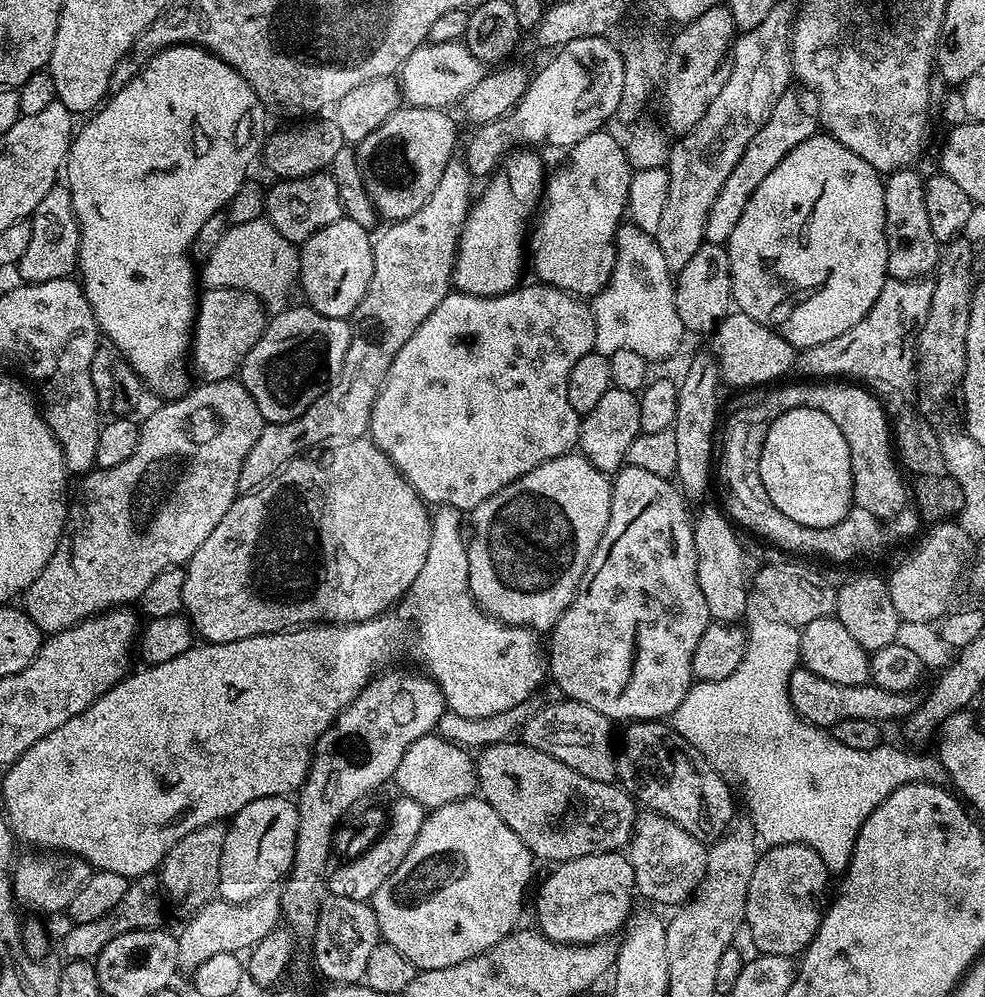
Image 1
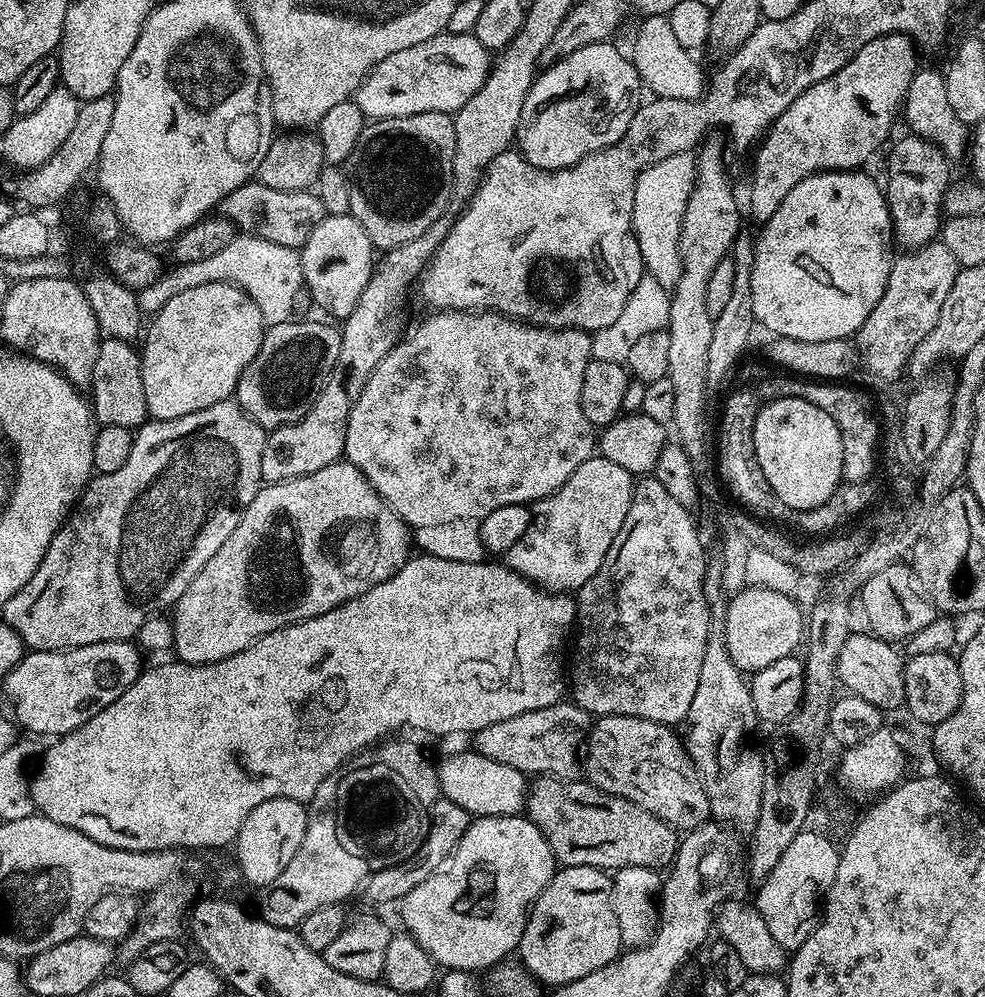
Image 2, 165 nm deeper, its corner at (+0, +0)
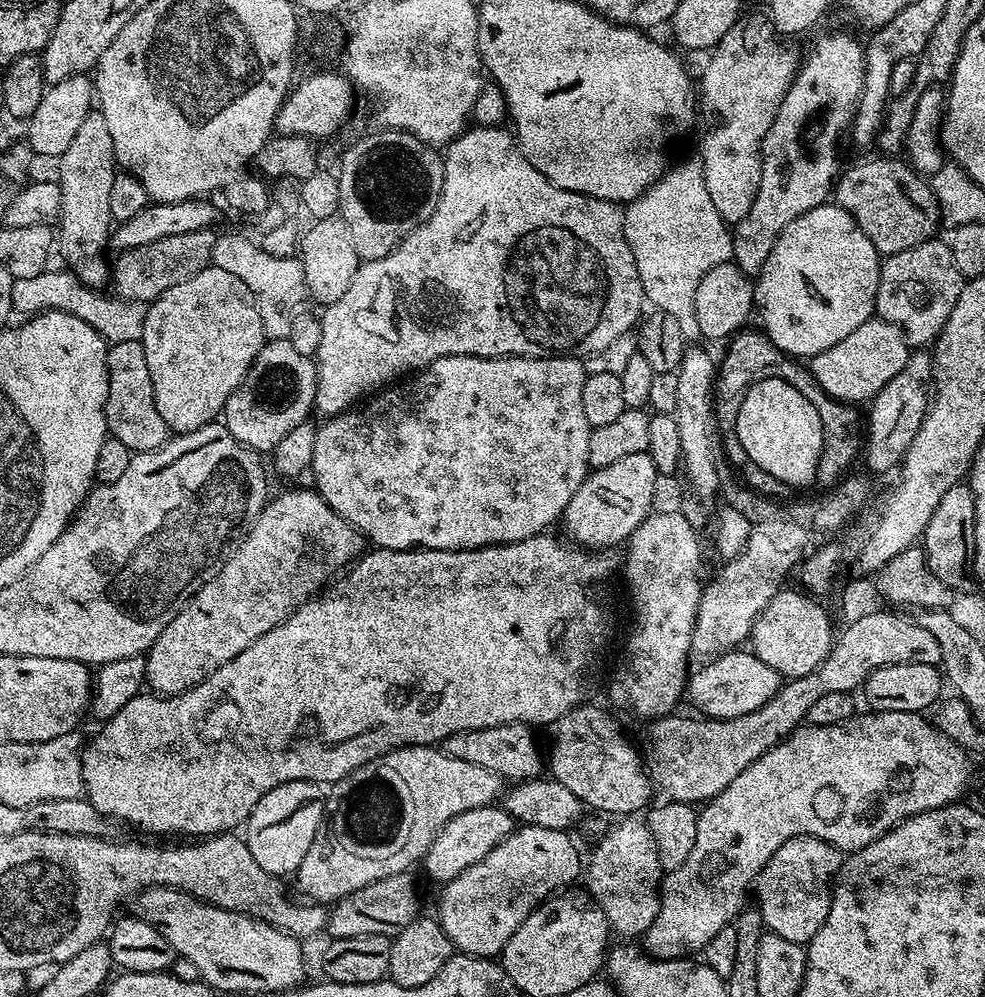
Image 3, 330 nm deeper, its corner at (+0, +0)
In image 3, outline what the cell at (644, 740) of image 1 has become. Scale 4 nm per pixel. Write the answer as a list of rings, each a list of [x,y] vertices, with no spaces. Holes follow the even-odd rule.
[[[587,702],[581,703],[579,706],[572,708],[566,713],[560,720],[556,721],[554,724],[547,725],[546,732],[548,732],[548,748],[546,744],[546,768],[550,773],[551,779],[562,782],[562,786],[566,786],[566,790],[570,790],[579,799],[581,805],[587,806],[588,804],[592,808],[597,808],[600,812],[620,812],[616,814],[636,814],[636,812],[641,808],[641,810],[647,809],[649,807],[652,792],[654,793],[654,784],[650,779],[650,773],[646,767],[645,761],[642,759],[641,753],[638,748],[628,741],[628,736],[626,733],[620,729],[620,724],[611,716],[608,712],[603,712],[600,708],[595,708],[592,704],[587,704]]]

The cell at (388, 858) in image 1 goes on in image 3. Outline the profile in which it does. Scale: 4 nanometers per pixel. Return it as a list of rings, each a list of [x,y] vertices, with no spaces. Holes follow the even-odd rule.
[[[495,803],[487,804],[474,810],[466,810],[466,814],[458,814],[446,822],[443,830],[436,835],[430,850],[424,856],[422,869],[432,880],[437,880],[440,886],[449,884],[462,870],[474,866],[474,862],[480,862],[498,846],[514,830],[514,821],[512,816],[503,806],[497,806]]]

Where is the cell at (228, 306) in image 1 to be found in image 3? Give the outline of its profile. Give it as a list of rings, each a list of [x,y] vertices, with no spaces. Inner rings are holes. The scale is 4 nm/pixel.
[[[204,268],[194,278],[173,286],[147,305],[142,343],[146,350],[146,366],[150,366],[150,382],[154,386],[154,406],[173,433],[198,430],[213,423],[223,413],[226,402],[246,378],[256,356],[264,349],[266,337],[262,314],[250,286],[242,278],[234,278],[221,268]]]

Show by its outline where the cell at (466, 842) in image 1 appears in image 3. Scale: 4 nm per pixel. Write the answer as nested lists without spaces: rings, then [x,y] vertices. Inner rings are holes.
[[[533,824],[517,827],[505,840],[498,842],[498,846],[494,846],[494,850],[490,850],[490,854],[486,854],[486,858],[482,858],[480,862],[474,862],[474,866],[462,870],[462,874],[458,874],[458,878],[454,878],[449,884],[443,885],[441,892],[444,893],[440,896],[440,913],[438,913],[438,919],[442,926],[442,930],[446,930],[446,934],[450,938],[453,949],[455,949],[457,953],[466,956],[482,956],[485,958],[499,957],[506,946],[506,942],[510,942],[514,930],[518,930],[518,926],[538,907],[539,904],[543,904],[549,896],[567,889],[569,886],[575,885],[572,883],[574,883],[579,876],[581,879],[582,860],[580,864],[580,852],[576,849],[575,842],[572,841],[568,835],[569,833],[567,831],[559,832],[558,830],[550,830],[549,828],[543,828],[542,826],[534,826]]]

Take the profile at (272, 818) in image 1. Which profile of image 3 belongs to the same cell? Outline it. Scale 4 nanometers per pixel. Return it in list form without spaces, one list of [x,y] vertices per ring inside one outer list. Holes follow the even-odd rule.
[[[299,780],[274,786],[274,790],[254,806],[246,821],[246,839],[254,862],[272,876],[291,877],[298,866],[302,866],[302,858],[306,858],[306,850],[310,850],[314,838],[321,835],[323,820],[325,823],[326,792],[321,785]]]

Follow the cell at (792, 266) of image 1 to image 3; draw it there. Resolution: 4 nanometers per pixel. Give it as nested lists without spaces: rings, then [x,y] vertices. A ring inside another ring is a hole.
[[[835,202],[819,204],[814,210],[806,210],[774,242],[766,266],[754,280],[754,308],[760,312],[762,331],[778,347],[792,358],[811,358],[838,346],[866,321],[873,319],[876,311],[876,295],[880,285],[882,257],[866,238],[854,218]]]

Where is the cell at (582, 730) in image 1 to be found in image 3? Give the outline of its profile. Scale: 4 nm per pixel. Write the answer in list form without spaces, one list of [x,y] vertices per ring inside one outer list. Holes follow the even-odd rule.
[[[503,724],[482,730],[466,730],[450,734],[450,738],[443,741],[442,748],[454,758],[462,758],[462,762],[474,762],[474,766],[482,766],[482,770],[498,774],[505,782],[531,780],[539,777],[546,768],[541,745],[540,748],[536,745],[536,736],[532,732],[535,731],[526,724]]]

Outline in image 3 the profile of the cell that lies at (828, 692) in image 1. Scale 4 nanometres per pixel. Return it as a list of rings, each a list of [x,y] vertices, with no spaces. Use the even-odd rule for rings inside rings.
[[[751,650],[722,652],[705,664],[708,664],[705,668],[691,673],[686,685],[686,700],[697,708],[695,711],[701,717],[709,720],[733,720],[766,706],[782,683],[781,676],[770,670],[770,666],[766,666],[766,662],[759,660]]]

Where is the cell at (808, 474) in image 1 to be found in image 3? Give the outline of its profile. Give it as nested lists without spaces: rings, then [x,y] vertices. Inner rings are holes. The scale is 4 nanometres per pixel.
[[[778,377],[752,384],[739,400],[741,406],[734,434],[738,442],[742,442],[742,450],[746,450],[750,462],[778,478],[778,482],[789,489],[812,484],[823,450],[823,426],[818,410],[814,410],[805,395]]]

